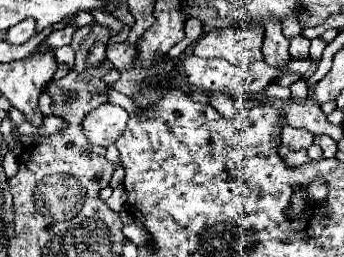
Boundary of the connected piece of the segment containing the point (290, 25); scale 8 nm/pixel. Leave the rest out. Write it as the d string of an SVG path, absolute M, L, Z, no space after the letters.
M287 17L287 19L283 21L283 35L285 35L287 39L293 39L293 37L297 37L299 33L301 33L299 21L297 21L295 17Z

